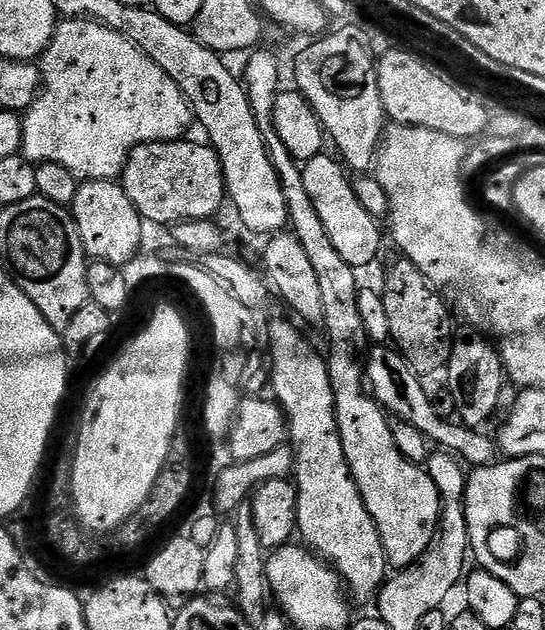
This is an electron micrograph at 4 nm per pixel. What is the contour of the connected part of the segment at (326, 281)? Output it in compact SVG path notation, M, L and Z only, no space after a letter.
M264 47L257 48L251 54L248 66L242 72L244 88L248 90L250 107L254 111L254 119L262 131L262 139L268 148L270 159L274 163L274 169L278 171L278 179L282 183L282 193L286 195L288 207L288 225L291 232L302 243L314 271L318 274L318 283L322 290L322 305L324 311L323 326L328 327L328 337L332 340L332 354L327 354L326 360L330 371L330 383L336 400L336 426L342 439L342 447L346 451L348 466L352 477L358 483L358 491L364 497L366 511L374 519L378 527L378 535L382 535L382 547L386 547L389 566L399 571L415 565L422 554L432 546L436 539L436 531L440 524L440 492L434 487L434 479L430 479L427 468L406 459L399 451L392 434L392 424L389 414L376 402L369 386L366 384L366 362L370 357L370 342L366 323L362 321L362 311L358 309L360 299L361 282L356 282L357 270L353 269L346 259L334 247L330 235L326 235L326 227L322 227L322 219L318 219L318 211L310 200L310 194L302 183L302 165L295 161L286 151L286 143L278 137L278 131L274 131L274 99L282 92L280 85L280 61L272 53L267 53Z

